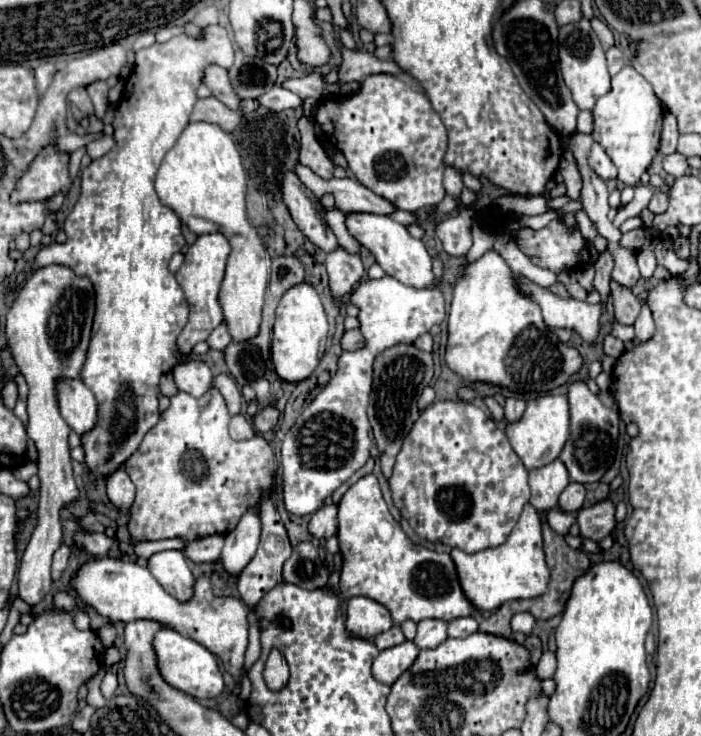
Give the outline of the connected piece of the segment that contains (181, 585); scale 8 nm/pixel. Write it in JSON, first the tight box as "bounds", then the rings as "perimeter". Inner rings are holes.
{"bounds":[147,550,195,602],"perimeter":[[[165,550],[157,552],[149,558],[147,568],[159,580],[163,590],[177,598],[179,602],[189,602],[193,598],[195,578],[189,570],[189,564],[179,550]]]}

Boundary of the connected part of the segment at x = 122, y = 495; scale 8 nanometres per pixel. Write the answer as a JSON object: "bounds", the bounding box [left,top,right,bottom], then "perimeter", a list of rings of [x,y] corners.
{"bounds":[107,468,135,510],"perimeter":[[[123,468],[115,470],[113,474],[109,474],[109,478],[107,478],[107,496],[121,510],[127,510],[133,504],[135,486],[129,480],[129,476],[125,474]]]}

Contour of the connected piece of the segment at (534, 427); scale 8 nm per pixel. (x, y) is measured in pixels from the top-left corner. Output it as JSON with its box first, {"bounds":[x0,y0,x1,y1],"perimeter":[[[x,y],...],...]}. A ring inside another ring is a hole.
{"bounds":[505,394,569,470],"perimeter":[[[545,394],[539,398],[527,400],[527,408],[525,408],[523,416],[517,422],[507,422],[505,434],[507,434],[509,444],[513,446],[515,454],[521,458],[521,462],[525,464],[527,470],[535,470],[535,468],[541,468],[541,466],[553,462],[561,454],[563,444],[569,436],[567,396]]]}

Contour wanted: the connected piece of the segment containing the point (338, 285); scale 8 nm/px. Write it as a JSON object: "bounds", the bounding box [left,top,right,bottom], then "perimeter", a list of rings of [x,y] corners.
{"bounds":[325,246,363,298],"perimeter":[[[341,246],[327,254],[325,268],[329,274],[329,286],[335,298],[347,296],[363,276],[363,264],[359,254],[349,254]]]}

